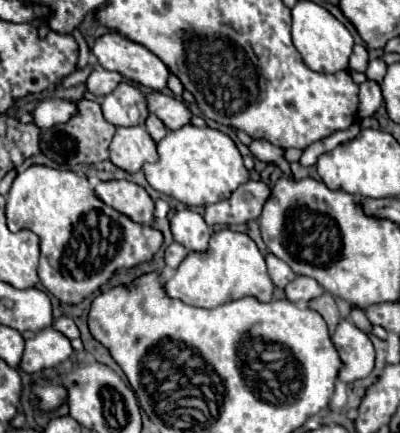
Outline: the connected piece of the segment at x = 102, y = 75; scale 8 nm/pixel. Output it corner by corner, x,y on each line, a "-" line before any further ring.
95,68
91,72
91,76
87,78
87,90
91,94
95,94
97,98
103,98
105,94
111,94
119,86
121,80
123,80
123,76
117,72
109,72
105,68

